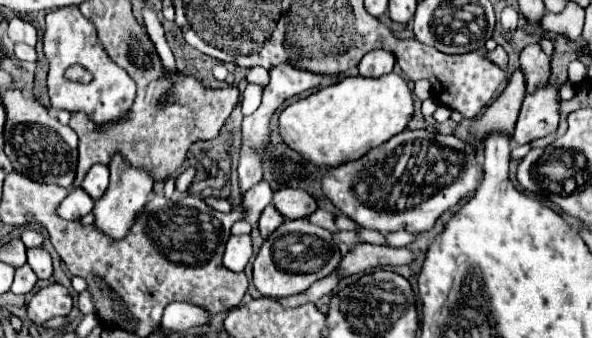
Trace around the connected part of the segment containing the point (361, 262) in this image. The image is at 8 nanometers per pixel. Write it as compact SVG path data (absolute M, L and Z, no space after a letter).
M356 244L350 248L346 256L342 256L338 266L338 276L346 278L358 272L366 272L378 266L398 266L398 264L410 264L414 260L414 254L408 248L386 248L386 246L374 246L374 244Z

